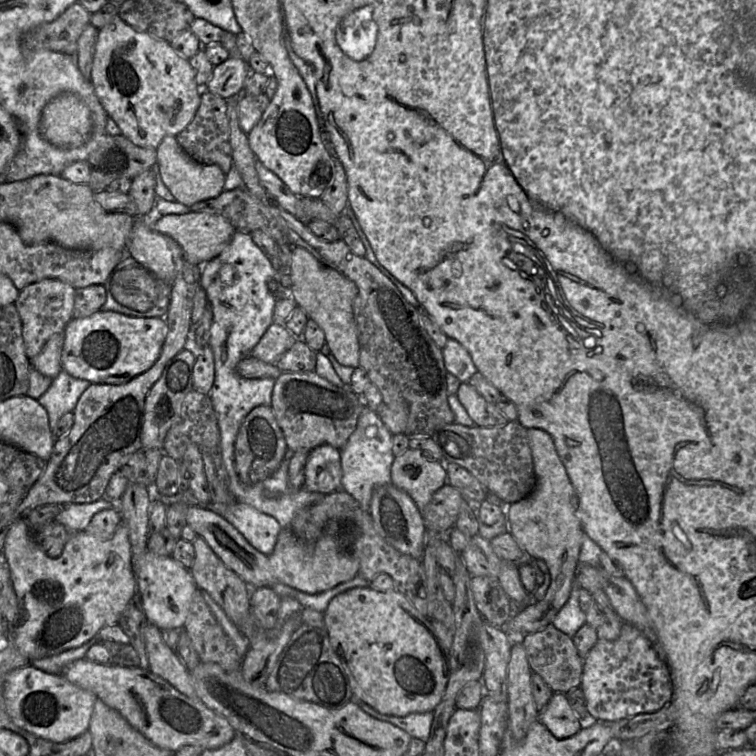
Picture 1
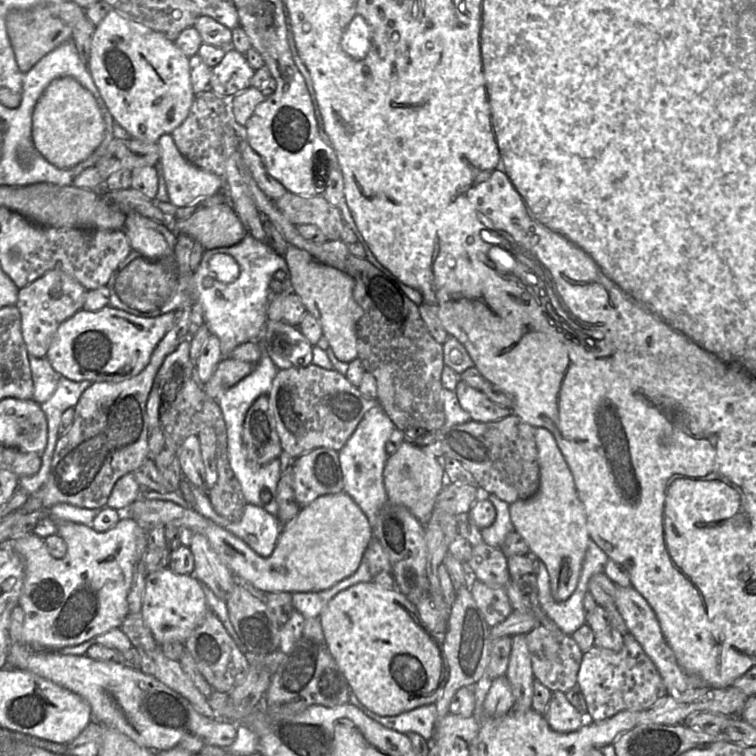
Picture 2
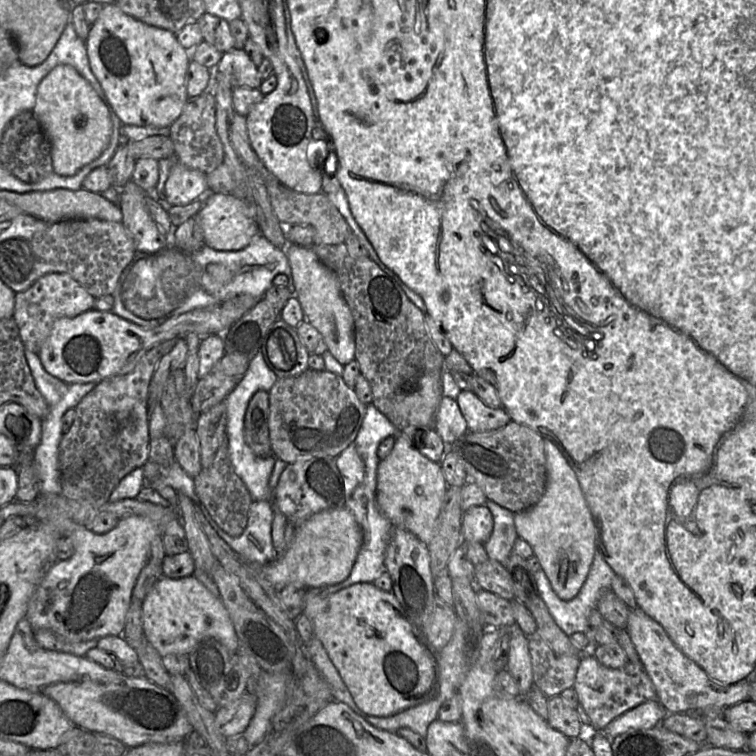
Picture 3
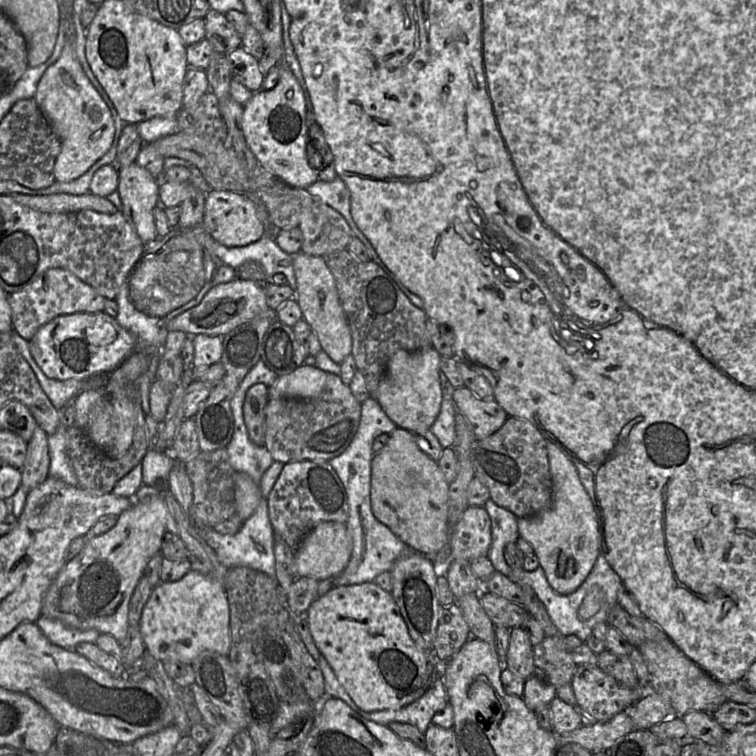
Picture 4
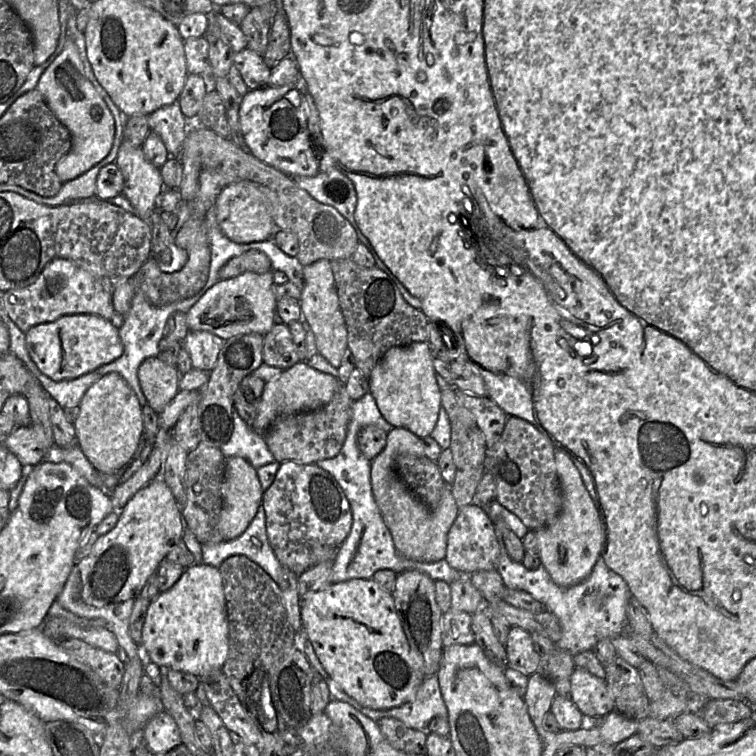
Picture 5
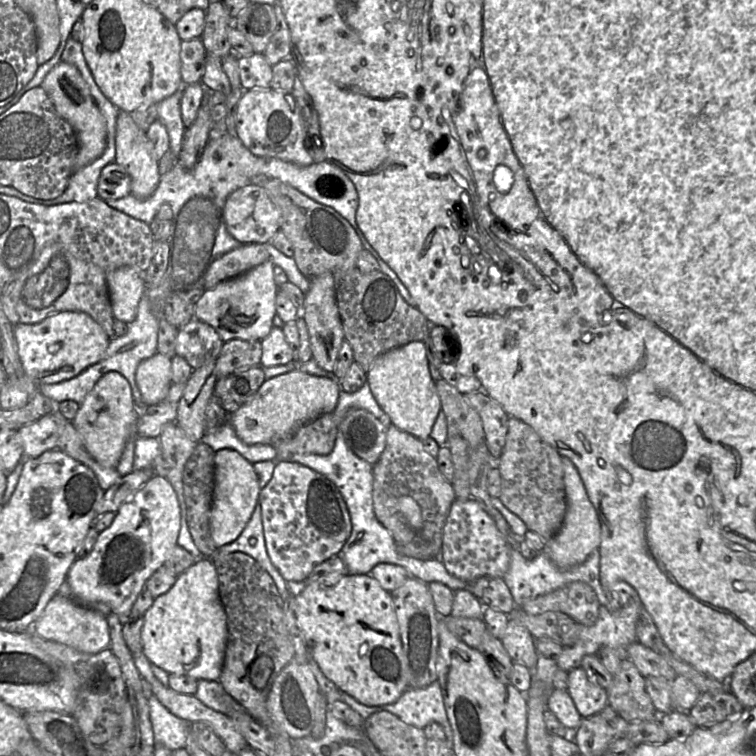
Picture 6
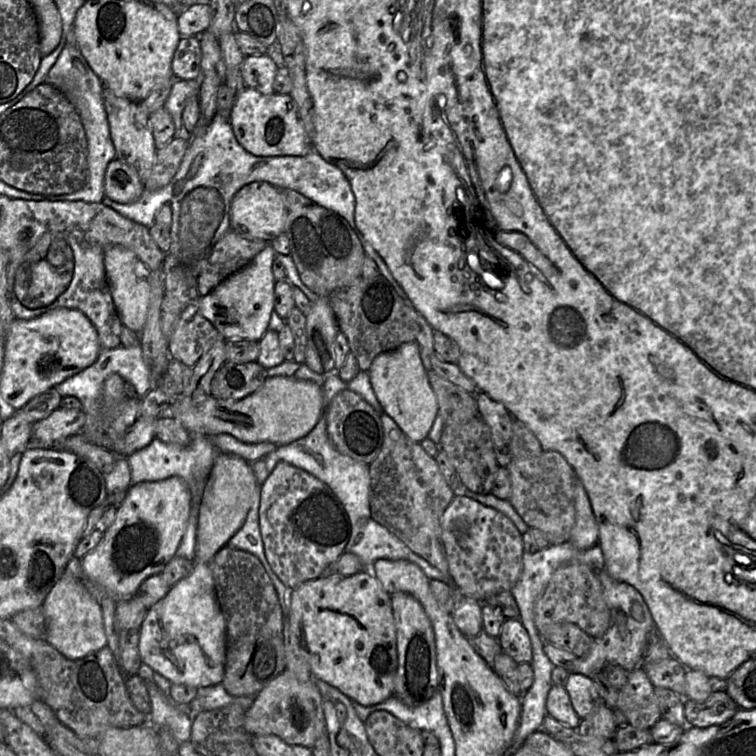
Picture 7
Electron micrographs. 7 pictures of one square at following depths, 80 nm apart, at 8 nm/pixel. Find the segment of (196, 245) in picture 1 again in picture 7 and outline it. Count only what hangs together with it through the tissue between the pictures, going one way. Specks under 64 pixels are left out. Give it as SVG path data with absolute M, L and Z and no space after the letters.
M252 182L243 186L230 206L231 229L243 237L268 243L285 232L287 212L281 190L268 182Z

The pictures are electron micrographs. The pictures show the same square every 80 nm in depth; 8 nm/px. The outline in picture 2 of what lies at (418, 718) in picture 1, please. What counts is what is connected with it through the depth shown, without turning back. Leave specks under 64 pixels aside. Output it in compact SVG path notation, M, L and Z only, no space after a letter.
M351 691L349 703L386 728L402 734L414 732L421 735L426 741L433 738L437 719L436 704L424 705L397 716L385 717L379 716L366 708Z

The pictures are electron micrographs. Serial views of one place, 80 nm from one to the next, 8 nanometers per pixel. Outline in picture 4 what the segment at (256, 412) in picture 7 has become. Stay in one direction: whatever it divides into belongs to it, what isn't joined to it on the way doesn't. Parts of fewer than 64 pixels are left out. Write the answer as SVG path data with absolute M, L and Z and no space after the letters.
M304 363L293 372L278 376L268 387L269 400L283 397L315 398L324 390L328 373Z

